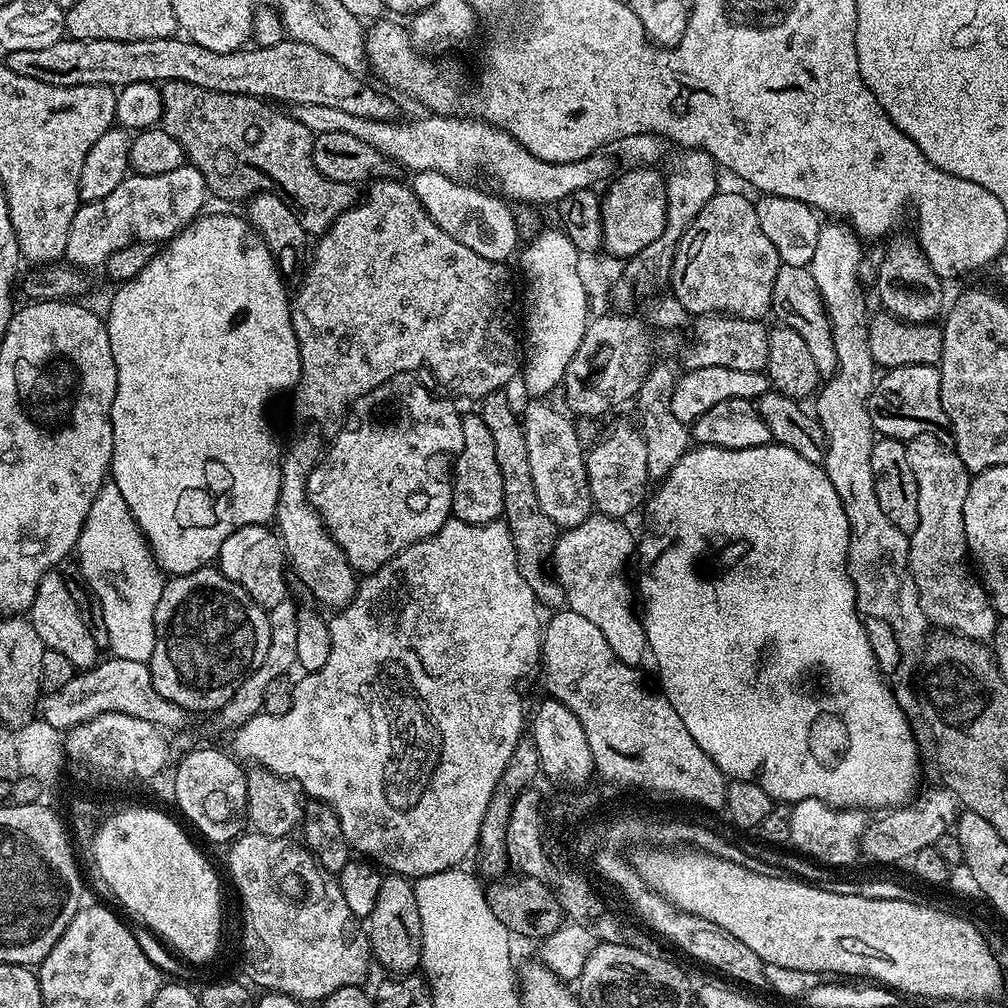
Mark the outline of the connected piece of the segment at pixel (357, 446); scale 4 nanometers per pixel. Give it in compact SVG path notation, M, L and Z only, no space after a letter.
M386 383L380 388L375 388L370 394L358 398L352 404L348 415L344 417L342 427L331 437L332 445L327 445L326 451L321 455L320 462L308 476L308 481L304 483L308 491L308 501L314 506L316 513L322 518L322 522L328 528L328 533L338 542L338 546L346 554L350 566L355 568L357 573L367 574L377 572L383 564L390 562L390 558L398 555L403 548L409 548L414 542L430 538L440 529L452 516L452 480L450 479L450 468L444 465L444 456L455 457L462 450L462 430L455 423L443 420L440 416L432 413L432 408L428 404L423 404L414 393L408 392L404 396L404 409L391 420L388 417L388 403L392 400L391 383Z

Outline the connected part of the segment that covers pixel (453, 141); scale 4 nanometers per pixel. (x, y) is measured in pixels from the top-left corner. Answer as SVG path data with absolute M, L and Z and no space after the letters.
M309 104L291 105L290 115L314 134L354 134L354 138L370 142L370 146L387 156L393 164L401 169L409 168L409 173L412 174L436 170L446 178L472 182L475 181L475 176L484 170L501 188L499 191L505 197L514 202L521 200L524 204L555 205L574 190L592 188L599 180L607 181L617 171L616 166L620 163L624 163L625 169L647 168L659 165L659 160L664 156L665 141L651 134L623 136L616 143L609 145L609 148L601 149L578 162L546 162L542 158L534 158L534 154L530 154L506 130L495 128L479 118L460 120L464 118L459 115L428 114L425 115L425 120L371 120L356 118L354 114L333 110L330 106Z

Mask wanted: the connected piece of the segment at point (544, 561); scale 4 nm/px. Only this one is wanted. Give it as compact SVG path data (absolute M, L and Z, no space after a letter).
M503 391L492 392L483 397L478 415L490 426L490 435L494 438L494 458L498 462L498 470L502 470L502 486L504 487L503 521L507 524L516 560L520 563L520 572L530 582L537 601L545 609L556 610L565 603L566 597L559 580L550 575L549 564L552 552L556 549L558 529L556 523L544 513L538 502L538 494L534 490L534 477L530 474L530 462L526 454L526 434L521 417L508 405Z

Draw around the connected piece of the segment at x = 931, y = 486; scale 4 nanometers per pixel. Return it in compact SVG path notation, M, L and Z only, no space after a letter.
M918 434L906 441L904 446L910 470L918 482L918 526L908 537L910 570L929 625L958 636L988 642L996 633L996 607L966 559L969 551L964 529L964 507L970 473L959 454L940 440L943 439L939 435Z

